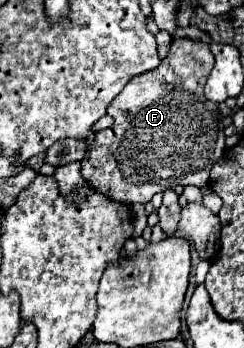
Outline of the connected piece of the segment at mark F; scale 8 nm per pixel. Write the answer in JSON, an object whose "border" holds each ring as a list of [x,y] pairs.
{"border":[[[189,37],[173,39],[169,55],[153,71],[133,77],[123,91],[107,107],[107,115],[115,119],[109,129],[103,129],[91,141],[83,161],[81,173],[85,181],[99,193],[119,201],[119,203],[147,203],[155,193],[173,189],[177,185],[205,187],[209,181],[209,171],[219,161],[225,149],[225,133],[221,123],[221,113],[215,103],[205,99],[203,87],[211,73],[213,55],[205,43],[193,41]]]}

